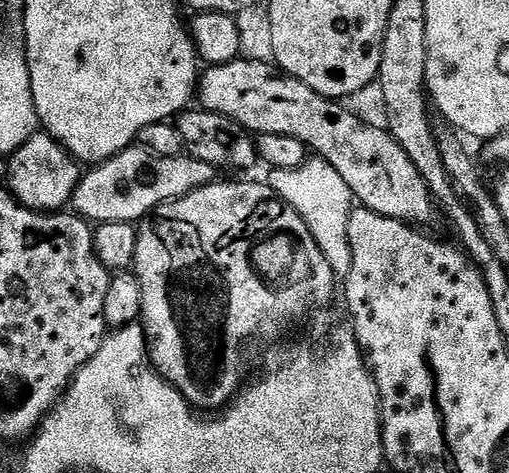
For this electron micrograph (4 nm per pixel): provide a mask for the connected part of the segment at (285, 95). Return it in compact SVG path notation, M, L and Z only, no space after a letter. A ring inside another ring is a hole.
M240 59L204 68L197 86L197 101L200 101L198 104L204 110L227 116L252 135L293 135L293 139L301 139L301 143L305 143L316 158L330 163L333 171L337 171L337 175L349 183L352 198L362 208L371 209L382 217L406 221L416 227L427 227L435 215L437 217L437 204L425 179L402 149L401 143L387 129L378 129L362 122L350 112L346 104L322 97L313 91L313 87L301 83L296 77L290 77L274 64Z

